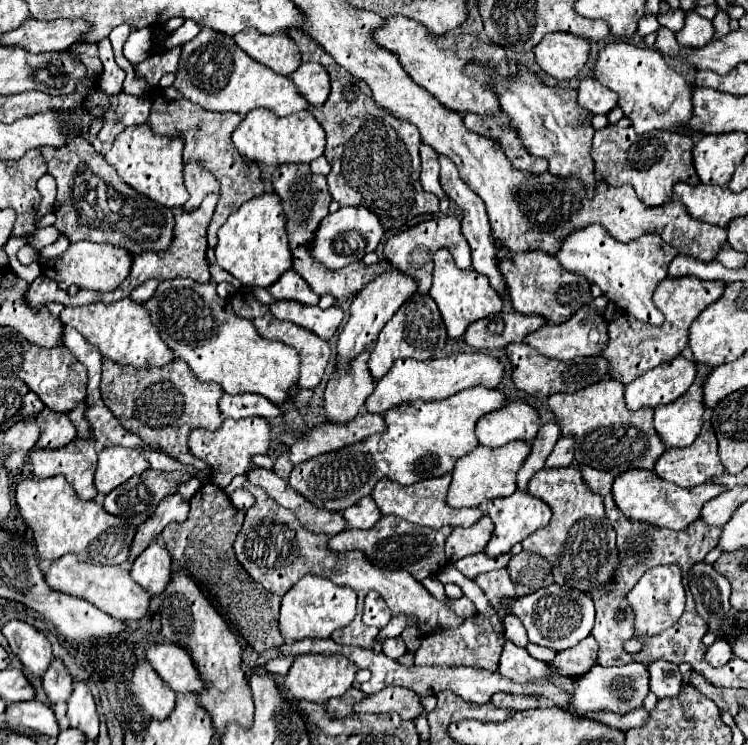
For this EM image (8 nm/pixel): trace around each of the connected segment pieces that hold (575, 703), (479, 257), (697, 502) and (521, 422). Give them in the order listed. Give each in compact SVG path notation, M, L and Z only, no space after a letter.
M637 662L625 664L625 666L611 666L611 668L605 668L605 666L597 664L585 676L581 676L577 680L557 676L555 682L573 696L569 712L577 714L577 716L583 716L589 710L611 710L611 712L625 714L629 710L641 708L641 702L649 692L647 666L645 664L637 664Z
M439 156L439 164L441 164L441 188L443 192L447 194L447 198L455 200L457 206L461 206L463 210L463 220L461 220L461 226L463 226L463 236L467 238L469 246L471 246L471 256L473 256L473 268L487 276L489 278L489 284L503 296L503 300L507 300L507 286L505 286L505 280L501 278L501 270L497 266L497 246L495 242L491 240L491 226L489 226L489 218L487 218L487 212L485 212L485 206L481 202L481 198L477 194L473 194L473 190L469 186L465 186L465 182L461 182L459 174L457 174L457 166L445 158L445 156Z
M647 470L623 472L613 484L613 498L619 506L619 510L627 518L637 520L637 522L649 522L655 526L671 528L671 530L689 528L689 524L701 516L703 504L709 502L711 498L719 496L721 492L725 492L725 488L721 484L713 484L713 482L699 484L695 488L679 488L677 484L665 482L655 472L647 472Z
M509 402L499 410L493 410L479 418L475 434L479 444L489 448L499 448L509 440L531 442L541 426L535 408L523 402Z

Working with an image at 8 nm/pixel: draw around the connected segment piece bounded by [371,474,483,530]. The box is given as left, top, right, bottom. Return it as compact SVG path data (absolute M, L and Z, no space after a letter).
M445 474L439 478L429 478L429 480L411 484L411 486L401 486L389 478L381 478L371 496L375 498L383 516L393 514L393 516L399 516L407 522L427 526L433 530L439 530L443 526L451 526L451 528L465 526L467 528L467 526L475 524L483 516L483 510L481 508L451 508L451 506L447 506L445 498L447 498L449 484L451 484L451 474Z

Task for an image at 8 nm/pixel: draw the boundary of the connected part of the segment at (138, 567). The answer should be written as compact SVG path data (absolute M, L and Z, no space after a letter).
M157 540L147 546L141 556L135 558L131 568L133 580L137 580L151 596L157 596L165 590L171 578L171 554Z

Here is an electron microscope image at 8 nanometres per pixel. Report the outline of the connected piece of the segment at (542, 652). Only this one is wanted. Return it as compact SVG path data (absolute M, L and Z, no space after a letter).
M529 642L529 646L527 646L527 650L529 650L537 660L543 660L543 662L549 662L549 660L555 656L553 650L547 650L547 648L535 646L535 644L531 644L531 642Z

